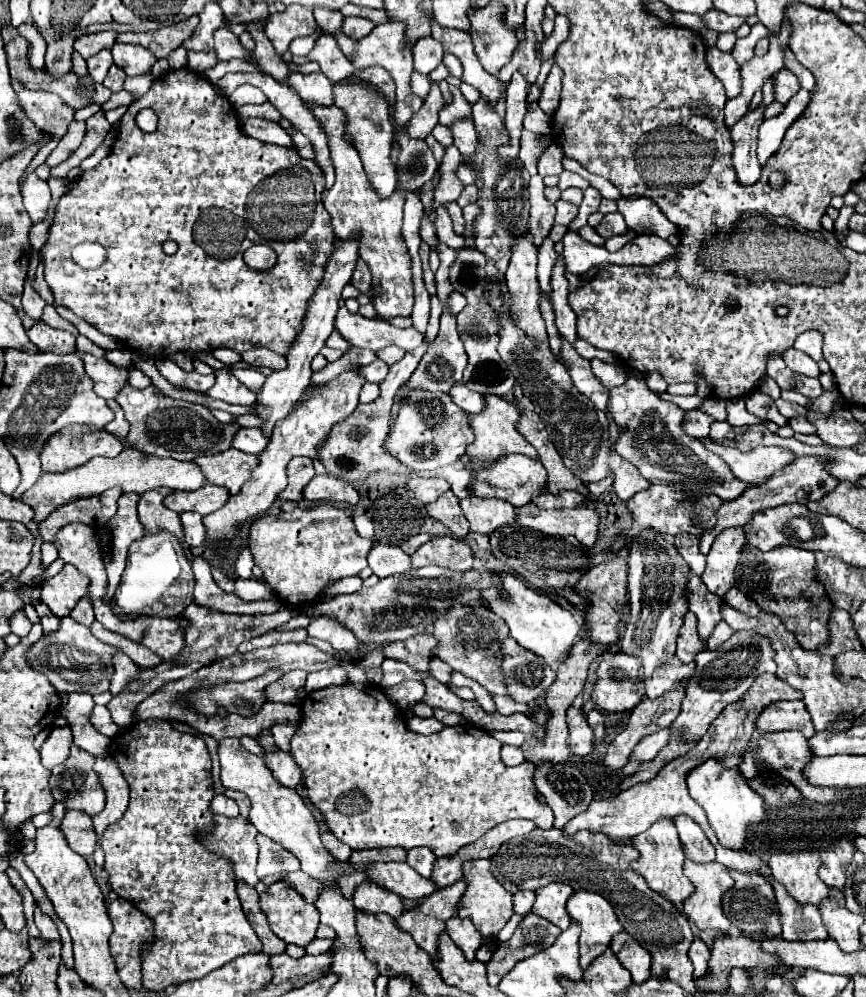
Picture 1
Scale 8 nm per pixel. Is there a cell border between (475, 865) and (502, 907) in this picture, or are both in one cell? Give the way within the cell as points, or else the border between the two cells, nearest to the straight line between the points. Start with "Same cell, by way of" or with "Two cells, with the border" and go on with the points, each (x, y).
Same cell, by way of (491, 885)

